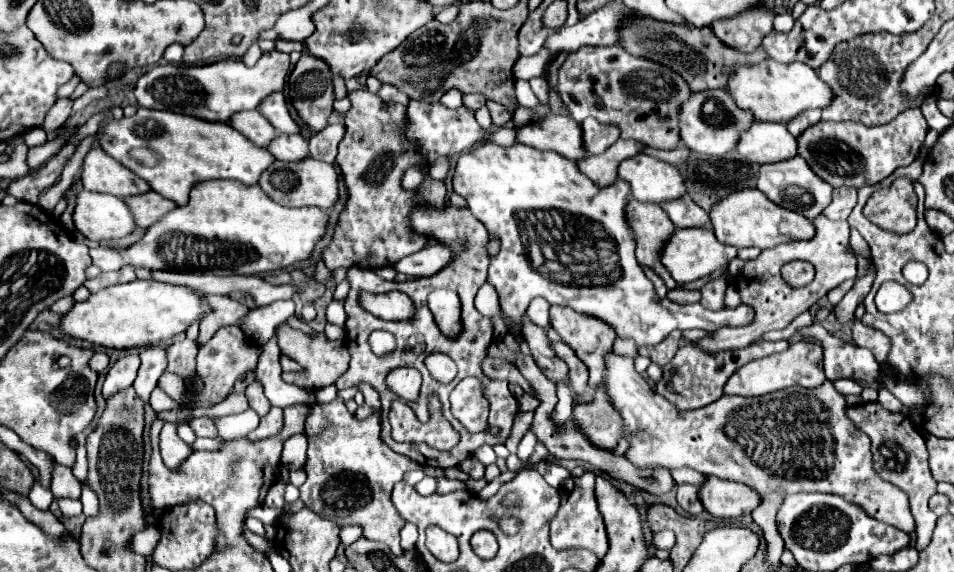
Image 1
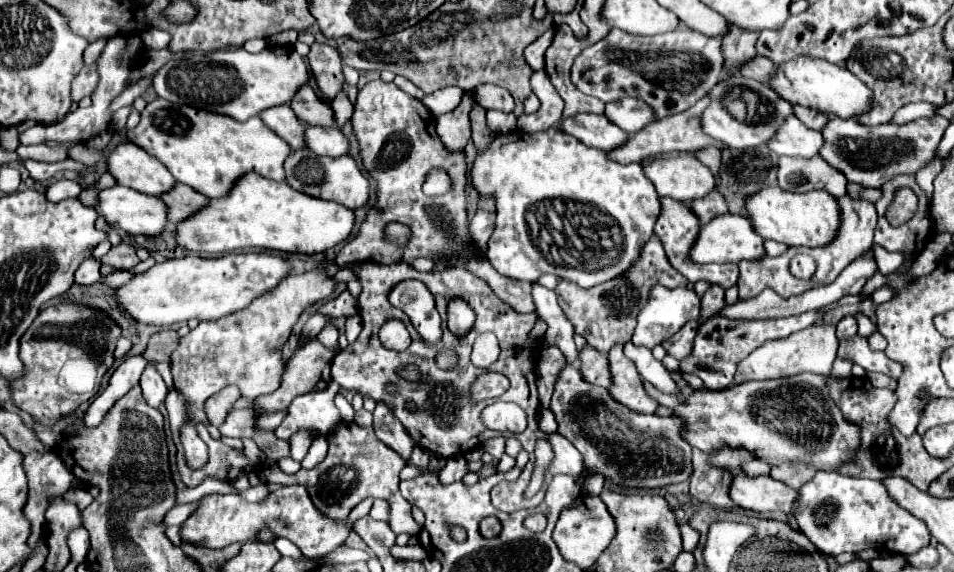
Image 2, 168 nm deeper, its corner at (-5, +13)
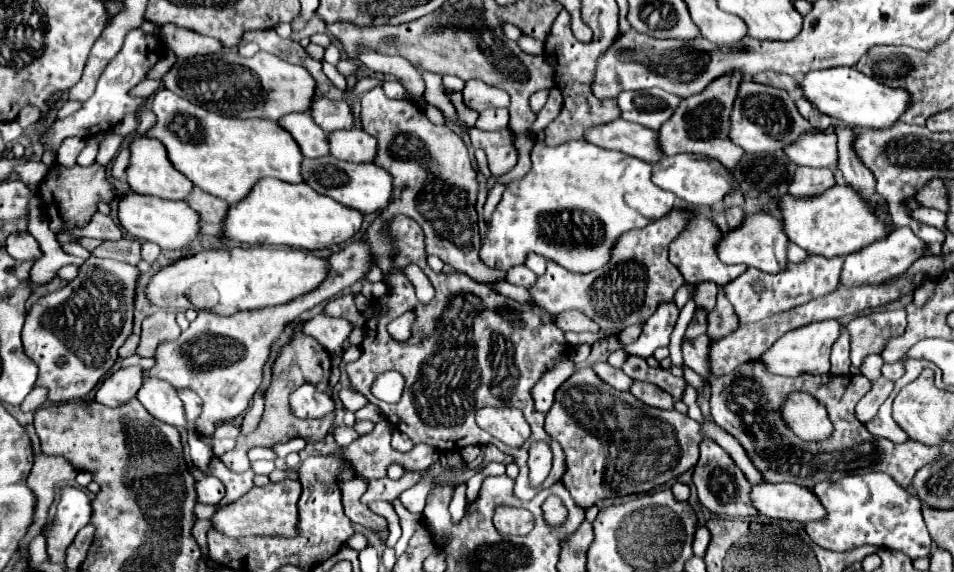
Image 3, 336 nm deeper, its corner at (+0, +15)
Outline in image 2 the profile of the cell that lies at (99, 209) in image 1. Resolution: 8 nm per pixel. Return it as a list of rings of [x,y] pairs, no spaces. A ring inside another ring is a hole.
[[[115,185],[99,195],[99,213],[129,235],[161,235],[167,225],[167,205],[159,197],[141,195],[129,187]]]

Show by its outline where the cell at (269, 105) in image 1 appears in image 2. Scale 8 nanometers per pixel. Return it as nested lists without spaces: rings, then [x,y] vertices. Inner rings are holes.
[[[309,85],[301,87],[301,91],[291,101],[291,109],[295,111],[295,115],[305,125],[325,125],[325,127],[335,125],[331,105],[325,99],[321,99],[317,95],[317,91],[313,87],[309,87]]]

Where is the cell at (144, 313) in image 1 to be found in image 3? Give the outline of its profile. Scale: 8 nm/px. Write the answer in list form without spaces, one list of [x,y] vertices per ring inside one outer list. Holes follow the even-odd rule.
[[[234,247],[198,251],[162,267],[148,283],[146,297],[156,307],[178,311],[196,309],[218,315],[234,315],[244,309],[272,307],[288,303],[302,293],[316,289],[326,277],[328,265],[324,257],[284,247]]]

